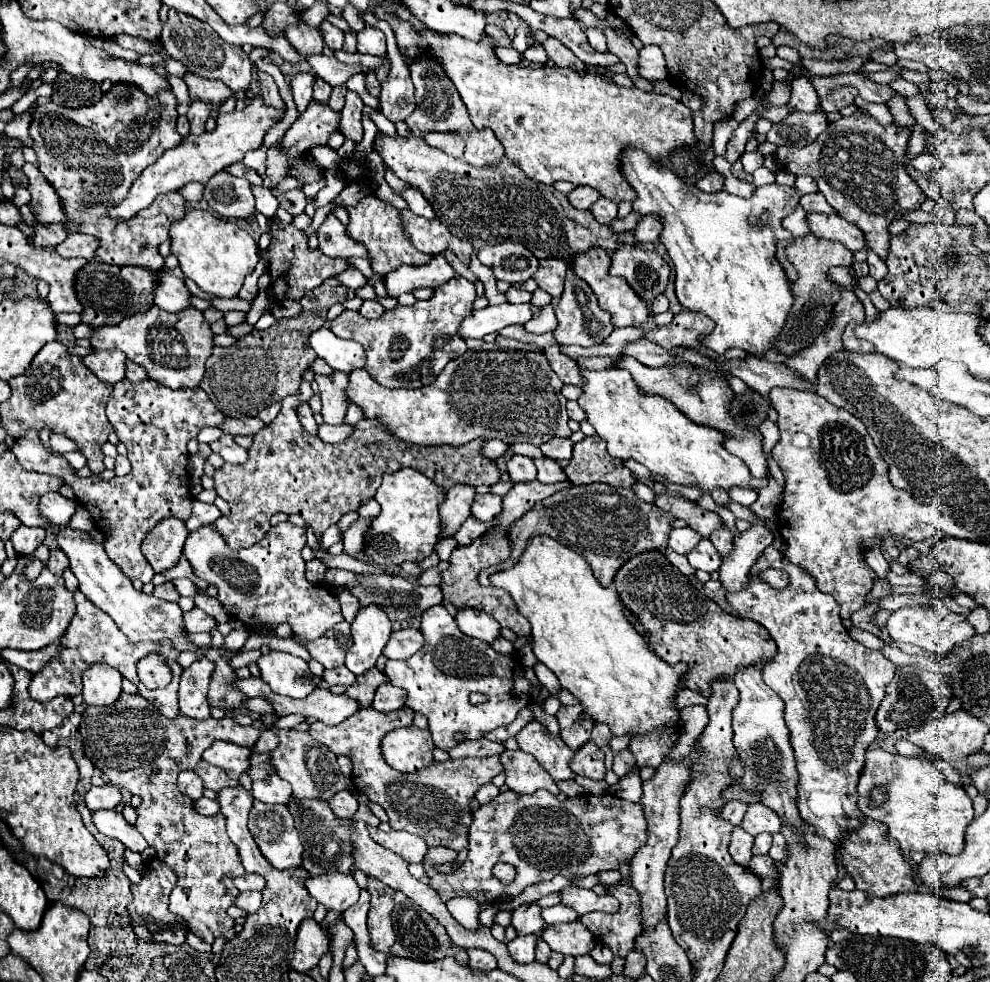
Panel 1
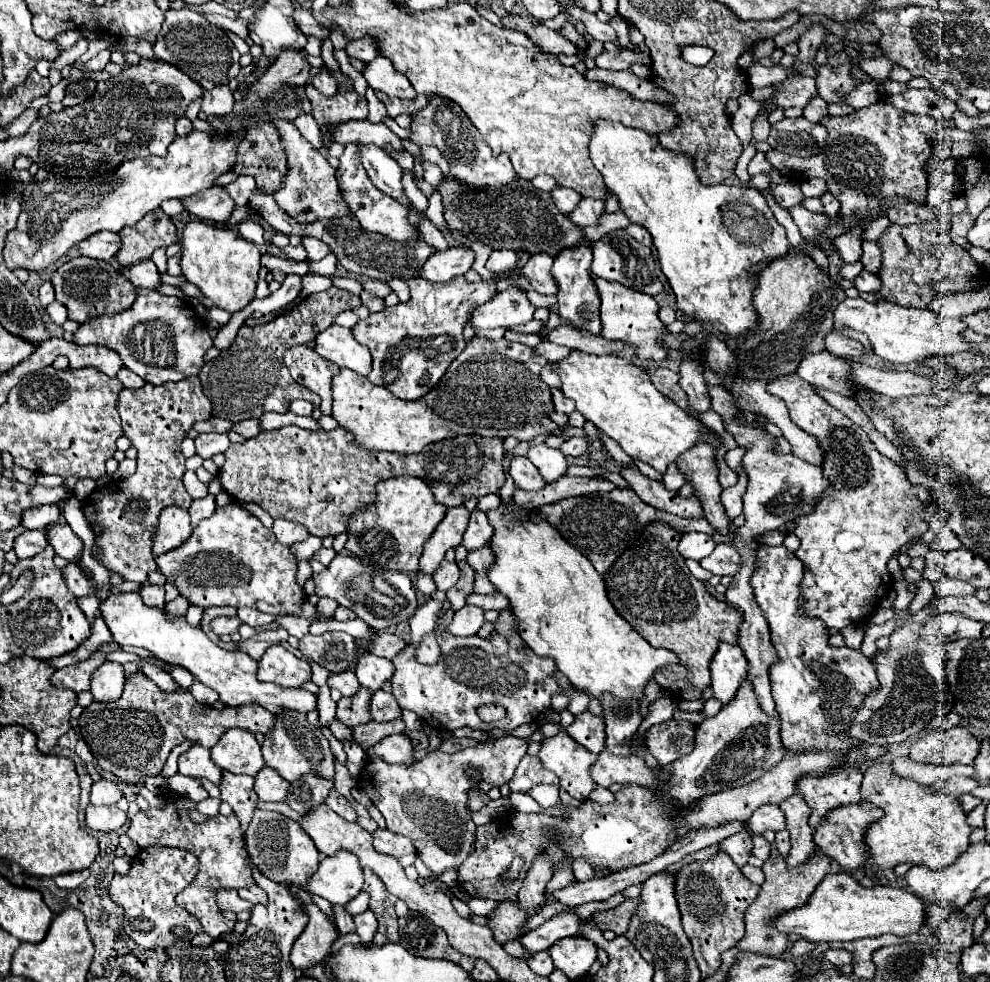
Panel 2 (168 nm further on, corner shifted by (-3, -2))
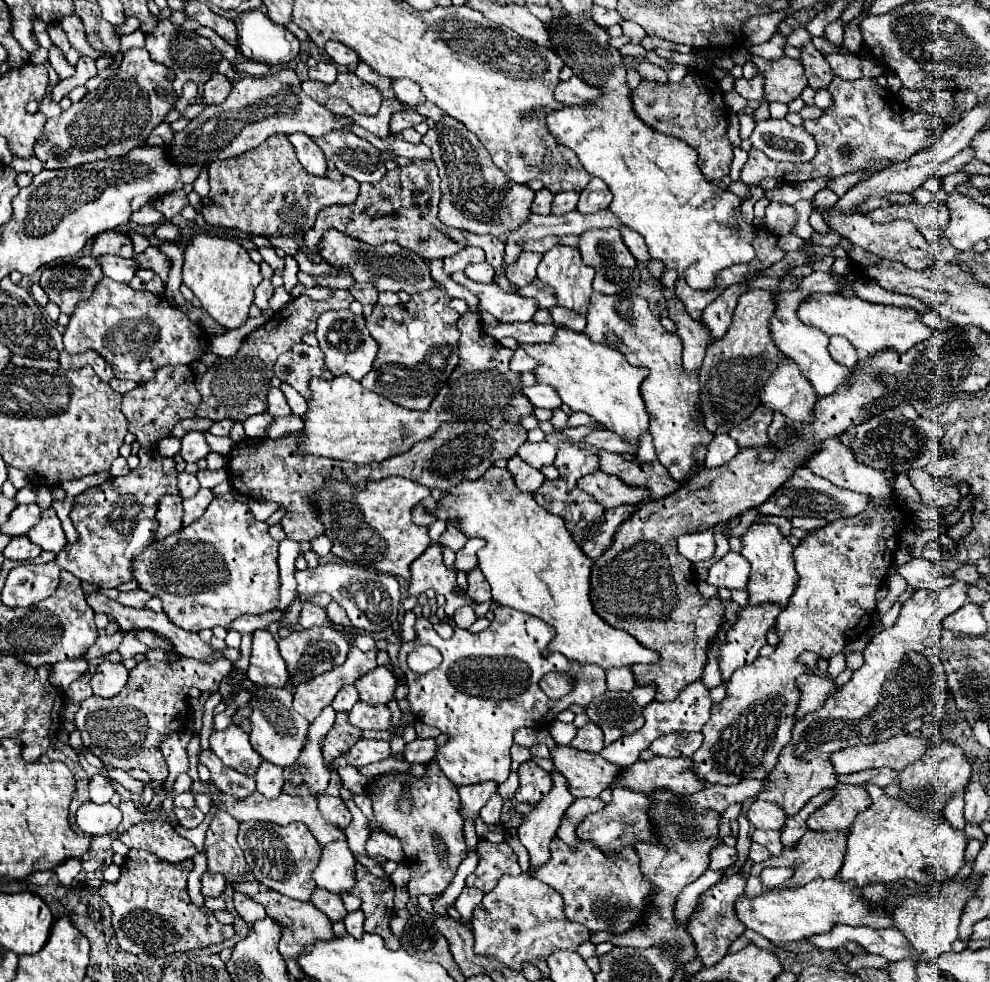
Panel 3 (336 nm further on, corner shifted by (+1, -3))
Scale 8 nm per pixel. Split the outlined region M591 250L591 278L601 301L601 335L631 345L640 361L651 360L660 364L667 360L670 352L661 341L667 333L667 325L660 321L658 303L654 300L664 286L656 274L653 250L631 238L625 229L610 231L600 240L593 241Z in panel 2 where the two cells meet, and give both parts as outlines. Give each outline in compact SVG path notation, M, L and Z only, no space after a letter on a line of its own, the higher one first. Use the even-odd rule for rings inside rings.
M625 229L610 231L600 240L593 241L591 250L593 253L591 273L593 275L610 282L620 282L623 286L648 294L650 297L655 297L662 292L664 286L656 274L653 250L631 238Z
M591 275L600 295L601 335L608 340L627 343L634 348L638 360L651 360L660 364L668 359L670 352L662 345L661 338L667 333L667 325L659 318L659 307L654 297L639 293L620 282L610 282L596 275Z

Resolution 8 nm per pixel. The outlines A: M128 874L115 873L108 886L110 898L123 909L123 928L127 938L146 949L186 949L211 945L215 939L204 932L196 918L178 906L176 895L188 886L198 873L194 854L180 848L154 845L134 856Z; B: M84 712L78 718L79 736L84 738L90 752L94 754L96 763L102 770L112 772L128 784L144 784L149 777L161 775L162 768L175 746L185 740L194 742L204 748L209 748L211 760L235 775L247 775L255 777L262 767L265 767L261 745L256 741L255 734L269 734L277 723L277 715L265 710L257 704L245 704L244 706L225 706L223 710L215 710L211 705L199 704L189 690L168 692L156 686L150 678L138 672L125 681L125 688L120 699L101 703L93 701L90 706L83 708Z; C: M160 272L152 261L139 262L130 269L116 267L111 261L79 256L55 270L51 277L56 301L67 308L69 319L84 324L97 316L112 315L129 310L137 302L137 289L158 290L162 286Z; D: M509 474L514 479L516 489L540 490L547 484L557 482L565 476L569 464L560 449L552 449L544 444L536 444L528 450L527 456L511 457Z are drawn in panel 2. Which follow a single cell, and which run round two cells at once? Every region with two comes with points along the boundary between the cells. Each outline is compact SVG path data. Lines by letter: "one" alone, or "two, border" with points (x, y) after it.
A: one
B: two, border (254, 734), (246, 729), (230, 728), (211, 749)
C: two, border (115, 268), (123, 273), (137, 288)
D: two, border (528, 455), (531, 463), (546, 484)

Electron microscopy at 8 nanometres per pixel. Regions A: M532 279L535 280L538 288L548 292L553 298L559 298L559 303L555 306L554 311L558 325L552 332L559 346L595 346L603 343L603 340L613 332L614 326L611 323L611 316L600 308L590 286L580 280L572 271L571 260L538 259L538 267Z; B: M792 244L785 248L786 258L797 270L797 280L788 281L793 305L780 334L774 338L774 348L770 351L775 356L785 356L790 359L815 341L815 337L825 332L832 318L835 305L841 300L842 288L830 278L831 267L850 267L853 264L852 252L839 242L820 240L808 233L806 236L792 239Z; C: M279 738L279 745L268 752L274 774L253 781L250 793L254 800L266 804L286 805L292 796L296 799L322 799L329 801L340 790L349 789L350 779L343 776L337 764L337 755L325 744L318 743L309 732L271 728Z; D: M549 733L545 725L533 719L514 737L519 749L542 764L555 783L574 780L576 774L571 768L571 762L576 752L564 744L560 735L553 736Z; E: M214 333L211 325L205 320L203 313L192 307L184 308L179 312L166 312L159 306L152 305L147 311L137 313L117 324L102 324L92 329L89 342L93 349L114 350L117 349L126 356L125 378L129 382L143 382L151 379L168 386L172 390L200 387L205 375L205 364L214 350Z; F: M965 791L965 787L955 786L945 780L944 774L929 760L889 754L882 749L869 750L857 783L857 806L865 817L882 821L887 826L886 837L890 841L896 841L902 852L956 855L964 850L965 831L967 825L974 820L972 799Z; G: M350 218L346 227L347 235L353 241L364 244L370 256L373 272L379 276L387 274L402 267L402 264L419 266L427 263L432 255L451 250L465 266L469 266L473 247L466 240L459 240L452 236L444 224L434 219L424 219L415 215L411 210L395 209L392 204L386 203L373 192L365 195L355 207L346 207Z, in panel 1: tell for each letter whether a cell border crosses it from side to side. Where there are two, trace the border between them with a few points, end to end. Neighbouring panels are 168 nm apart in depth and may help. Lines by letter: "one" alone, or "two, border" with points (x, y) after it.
A: two, border (568, 261), (563, 288), (559, 298)
B: one
C: two, border (274, 774), (276, 773), (290, 785), (292, 795)
D: one
E: two, border (128, 361), (138, 363), (144, 369), (148, 378)
F: one
G: two, border (400, 212), (399, 217), (402, 229), (407, 239), (419, 251), (431, 255)

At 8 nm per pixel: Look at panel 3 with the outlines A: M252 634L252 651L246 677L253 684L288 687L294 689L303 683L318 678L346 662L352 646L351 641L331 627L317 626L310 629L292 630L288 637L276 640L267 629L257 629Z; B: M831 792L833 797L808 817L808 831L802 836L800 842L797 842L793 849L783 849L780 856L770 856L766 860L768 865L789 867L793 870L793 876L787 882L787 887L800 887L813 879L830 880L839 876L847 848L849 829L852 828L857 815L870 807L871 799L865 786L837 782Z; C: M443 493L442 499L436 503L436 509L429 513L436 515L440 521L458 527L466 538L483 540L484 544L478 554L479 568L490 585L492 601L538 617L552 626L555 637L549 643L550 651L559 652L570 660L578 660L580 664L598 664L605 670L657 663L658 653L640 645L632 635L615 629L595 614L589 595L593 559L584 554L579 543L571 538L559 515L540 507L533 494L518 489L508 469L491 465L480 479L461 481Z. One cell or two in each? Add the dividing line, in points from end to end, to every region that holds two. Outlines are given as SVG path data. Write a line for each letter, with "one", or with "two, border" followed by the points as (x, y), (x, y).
A: two, border (277, 640), (278, 653), (285, 662), (289, 675), (287, 682), (291, 687)
B: two, border (808, 828), (815, 830), (848, 830)
C: one

